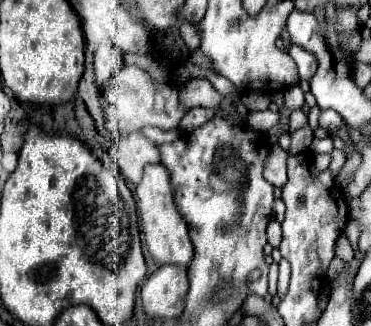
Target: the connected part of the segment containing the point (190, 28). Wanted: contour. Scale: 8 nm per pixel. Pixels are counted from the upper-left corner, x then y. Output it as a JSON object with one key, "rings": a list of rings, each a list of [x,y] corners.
{"rings":[[[181,23],[179,25],[179,31],[181,31],[181,37],[185,39],[189,51],[195,51],[199,47],[199,41],[201,41],[197,27],[193,23]]]}

